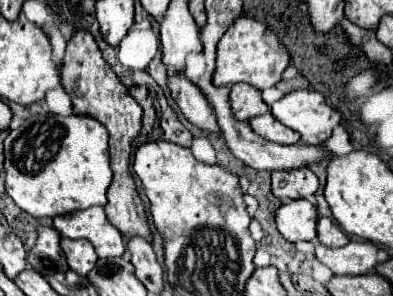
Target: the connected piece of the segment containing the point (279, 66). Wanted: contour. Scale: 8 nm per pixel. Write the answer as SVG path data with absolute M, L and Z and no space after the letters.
M238 17L218 41L216 71L212 75L212 83L216 87L230 87L236 85L238 81L238 83L248 83L258 91L262 91L266 87L274 87L280 81L282 71L288 67L288 59L290 55L286 47L268 25L250 17Z

